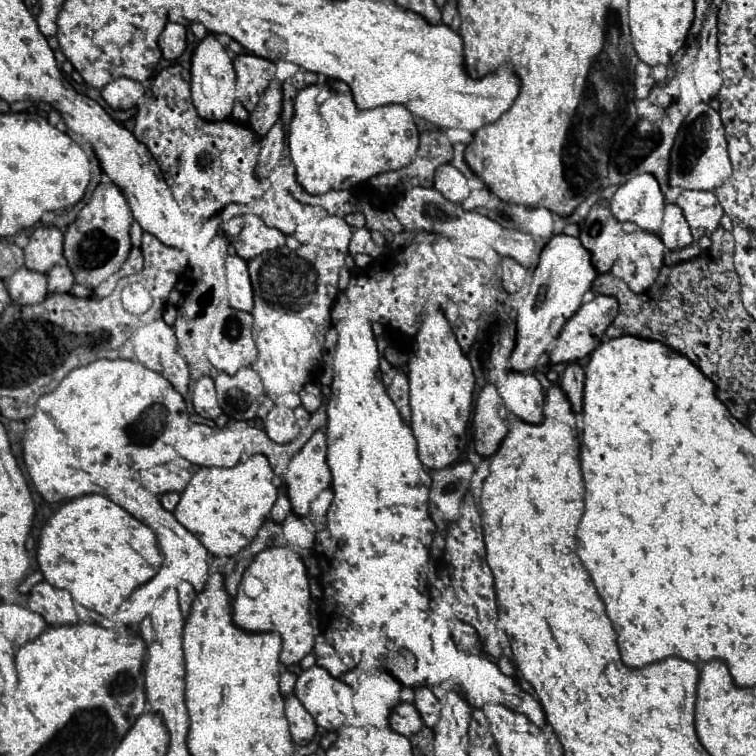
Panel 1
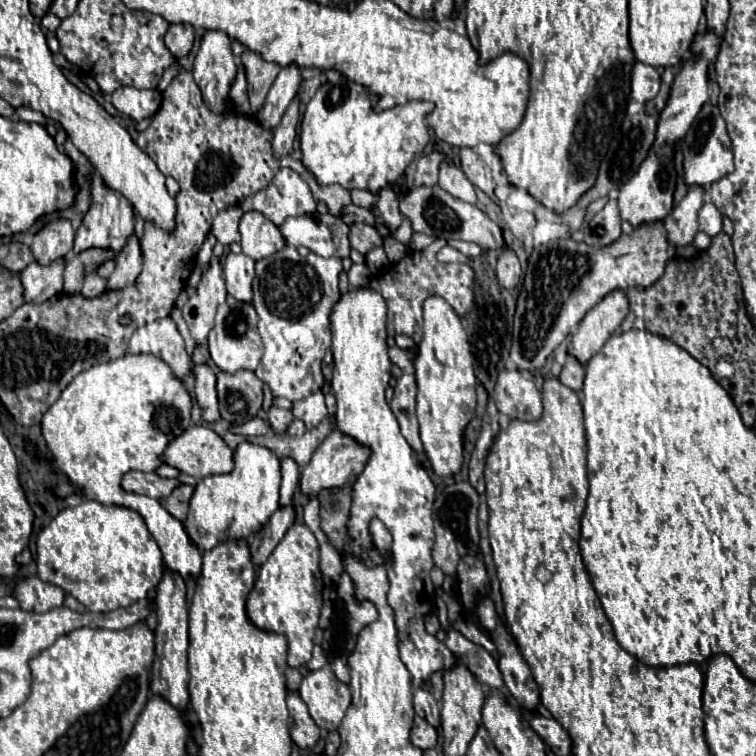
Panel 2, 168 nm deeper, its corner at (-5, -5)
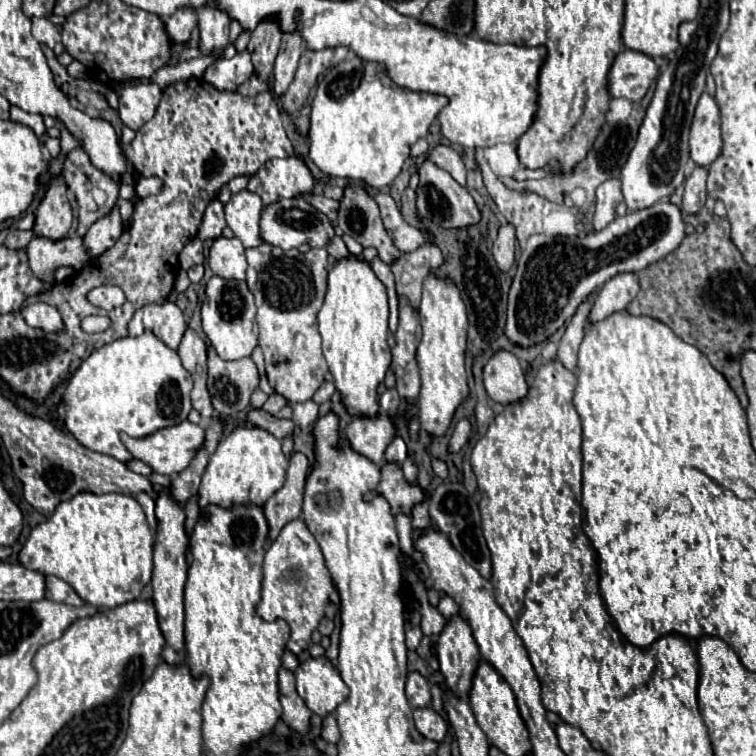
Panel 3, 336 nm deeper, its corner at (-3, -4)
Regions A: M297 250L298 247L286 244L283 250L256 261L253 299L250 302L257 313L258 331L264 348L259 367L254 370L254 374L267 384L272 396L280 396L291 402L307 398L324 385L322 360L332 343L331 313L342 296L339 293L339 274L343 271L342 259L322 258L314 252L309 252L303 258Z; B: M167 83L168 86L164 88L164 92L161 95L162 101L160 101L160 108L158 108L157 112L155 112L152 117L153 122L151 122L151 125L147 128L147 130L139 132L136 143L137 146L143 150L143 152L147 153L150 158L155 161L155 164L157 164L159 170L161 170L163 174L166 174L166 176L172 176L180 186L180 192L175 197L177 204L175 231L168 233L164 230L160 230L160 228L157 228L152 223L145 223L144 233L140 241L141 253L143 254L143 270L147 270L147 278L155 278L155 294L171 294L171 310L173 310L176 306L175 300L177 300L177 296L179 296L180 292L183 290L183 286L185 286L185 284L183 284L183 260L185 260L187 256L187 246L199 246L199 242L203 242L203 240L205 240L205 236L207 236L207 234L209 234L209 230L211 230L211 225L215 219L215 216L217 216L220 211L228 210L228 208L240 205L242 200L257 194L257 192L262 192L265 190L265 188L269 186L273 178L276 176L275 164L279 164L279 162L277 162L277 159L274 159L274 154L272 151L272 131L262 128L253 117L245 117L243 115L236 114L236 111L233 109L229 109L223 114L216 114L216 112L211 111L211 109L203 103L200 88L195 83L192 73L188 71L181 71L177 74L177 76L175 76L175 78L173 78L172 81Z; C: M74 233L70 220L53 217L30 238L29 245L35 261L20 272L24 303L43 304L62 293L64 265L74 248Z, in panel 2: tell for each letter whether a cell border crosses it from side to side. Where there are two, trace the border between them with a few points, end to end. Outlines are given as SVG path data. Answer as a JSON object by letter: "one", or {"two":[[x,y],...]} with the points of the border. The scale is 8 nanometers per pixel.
{"A":"one","B":"one","C":{"two":[[64,260],[62,258],[57,259],[46,265],[34,261]]}}

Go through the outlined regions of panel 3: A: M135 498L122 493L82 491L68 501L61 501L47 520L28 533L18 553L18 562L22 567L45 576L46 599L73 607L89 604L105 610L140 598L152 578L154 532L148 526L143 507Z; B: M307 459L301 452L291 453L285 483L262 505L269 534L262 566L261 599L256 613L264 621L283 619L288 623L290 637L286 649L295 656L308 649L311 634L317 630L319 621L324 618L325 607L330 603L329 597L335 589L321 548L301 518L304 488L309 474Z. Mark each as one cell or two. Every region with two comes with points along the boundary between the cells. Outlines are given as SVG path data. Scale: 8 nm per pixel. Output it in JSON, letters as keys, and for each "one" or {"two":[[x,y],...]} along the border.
{"A":{"two":[[45,576],[53,574],[62,578],[85,603]]},"B":{"two":[[300,517],[290,520],[267,545]]}}

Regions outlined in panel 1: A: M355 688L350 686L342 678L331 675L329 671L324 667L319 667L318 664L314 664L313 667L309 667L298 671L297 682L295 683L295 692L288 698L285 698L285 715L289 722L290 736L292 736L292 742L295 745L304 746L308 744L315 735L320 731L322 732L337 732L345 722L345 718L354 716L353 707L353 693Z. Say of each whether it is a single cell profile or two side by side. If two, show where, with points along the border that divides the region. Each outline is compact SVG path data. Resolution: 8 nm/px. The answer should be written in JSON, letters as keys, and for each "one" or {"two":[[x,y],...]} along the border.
{"A":{"two":[[293,693],[313,718],[318,729]]}}

